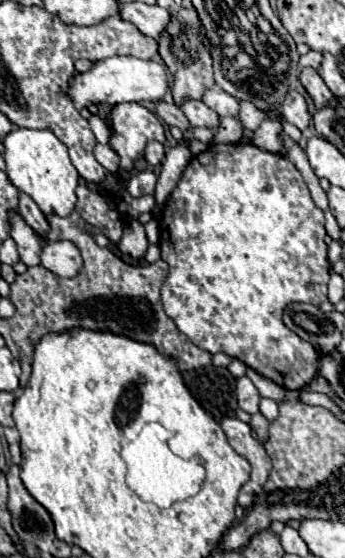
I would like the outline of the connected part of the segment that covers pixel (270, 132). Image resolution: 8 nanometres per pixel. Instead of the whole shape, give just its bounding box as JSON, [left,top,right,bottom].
[255,121,283,153]

